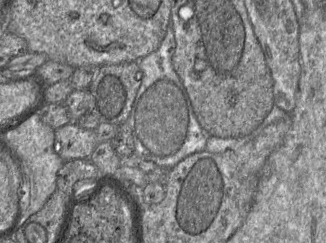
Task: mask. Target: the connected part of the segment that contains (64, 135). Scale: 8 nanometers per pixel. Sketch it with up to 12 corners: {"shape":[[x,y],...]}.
{"shape":[[76,122],[55,129],[64,162],[90,159],[98,144],[95,130]]}

